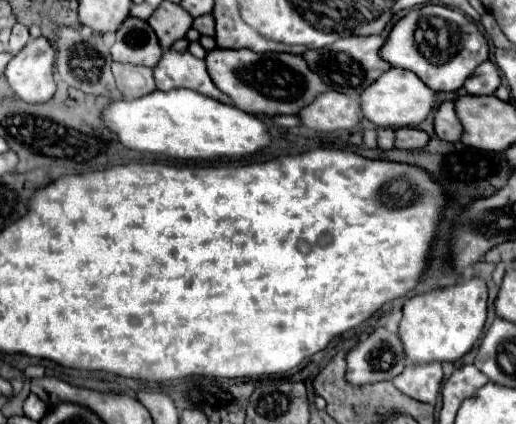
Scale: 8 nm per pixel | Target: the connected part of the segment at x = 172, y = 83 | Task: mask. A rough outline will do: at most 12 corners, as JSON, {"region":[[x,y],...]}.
{"region":[[167,50],[153,68],[159,90],[189,88],[231,104],[205,60]]}

